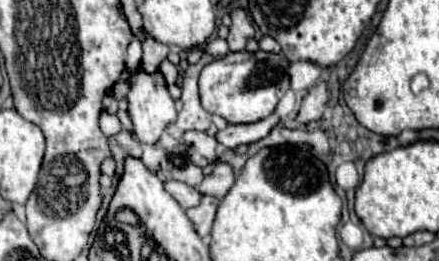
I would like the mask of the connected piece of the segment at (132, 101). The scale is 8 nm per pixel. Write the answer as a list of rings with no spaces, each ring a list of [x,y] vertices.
[[[138,66],[136,70],[130,72],[130,90],[128,90],[128,116],[134,124],[134,134],[138,136],[140,142],[146,144],[154,144],[160,134],[164,132],[164,128],[168,124],[172,124],[176,120],[176,108],[174,108],[174,100],[168,92],[168,84],[166,78],[160,70],[148,74],[142,66]]]

